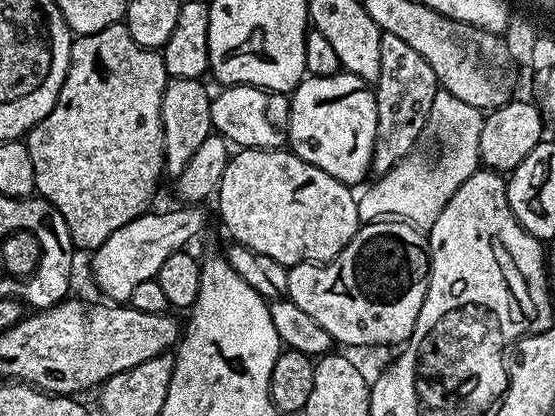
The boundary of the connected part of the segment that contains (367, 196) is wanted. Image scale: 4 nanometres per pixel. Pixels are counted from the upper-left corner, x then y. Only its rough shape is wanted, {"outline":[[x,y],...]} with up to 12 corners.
{"outline":[[442,90],[412,152],[358,193],[360,221],[430,229],[480,171],[484,113]]}

